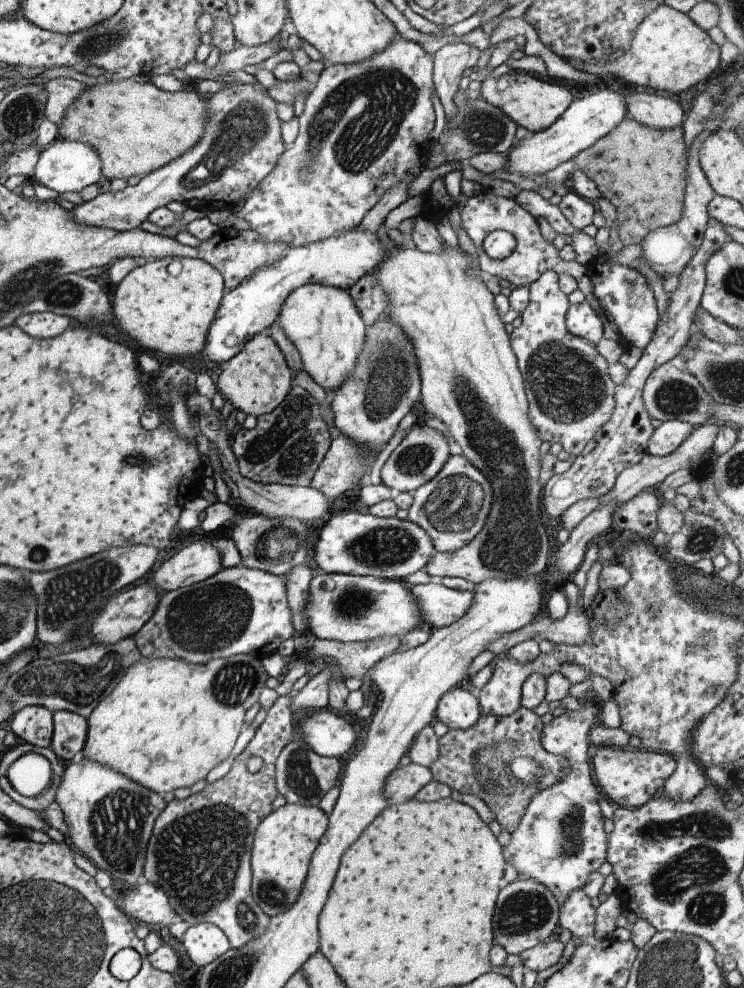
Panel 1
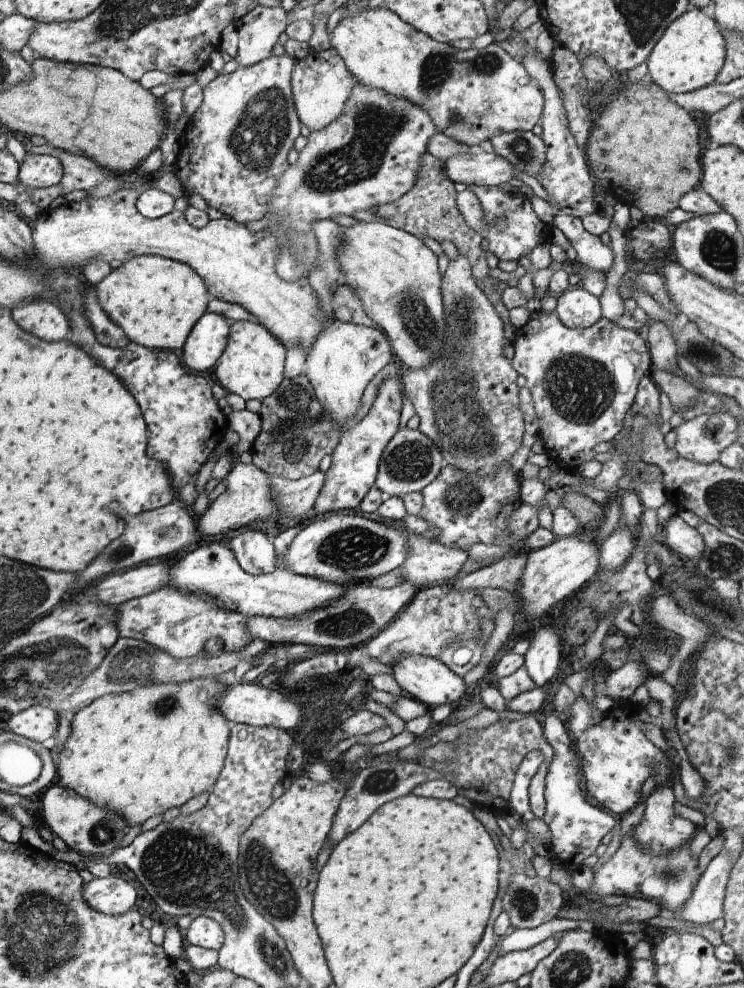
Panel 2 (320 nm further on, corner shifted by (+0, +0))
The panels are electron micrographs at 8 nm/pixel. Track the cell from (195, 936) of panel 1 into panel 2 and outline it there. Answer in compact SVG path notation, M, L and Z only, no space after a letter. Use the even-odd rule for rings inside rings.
M200 915L191 922L186 934L186 940L191 945L204 947L205 949L217 950L222 948L225 939L221 924L213 918Z

